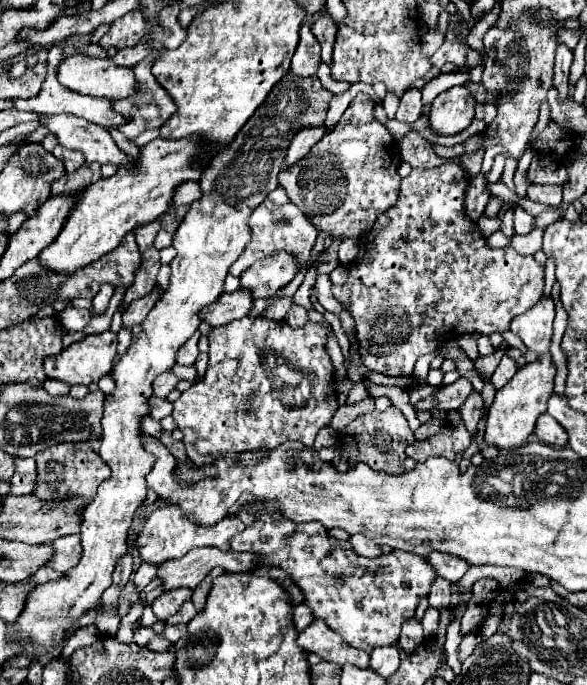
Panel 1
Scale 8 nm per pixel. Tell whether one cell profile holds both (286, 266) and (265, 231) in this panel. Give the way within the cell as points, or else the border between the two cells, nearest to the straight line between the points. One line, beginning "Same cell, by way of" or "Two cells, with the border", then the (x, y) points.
Two cells, with the border (244, 272), (254, 263), (280, 251), (286, 251), (286, 253), (290, 253), (292, 257), (295, 257), (296, 261), (298, 261), (299, 269)

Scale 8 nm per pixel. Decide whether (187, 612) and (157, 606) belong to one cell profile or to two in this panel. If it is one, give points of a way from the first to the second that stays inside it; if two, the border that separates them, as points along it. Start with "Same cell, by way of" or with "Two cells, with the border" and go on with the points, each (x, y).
Two cells, with the border (164, 623), (166, 622), (166, 619), (173, 617), (181, 609), (181, 606), (186, 601), (191, 600)

